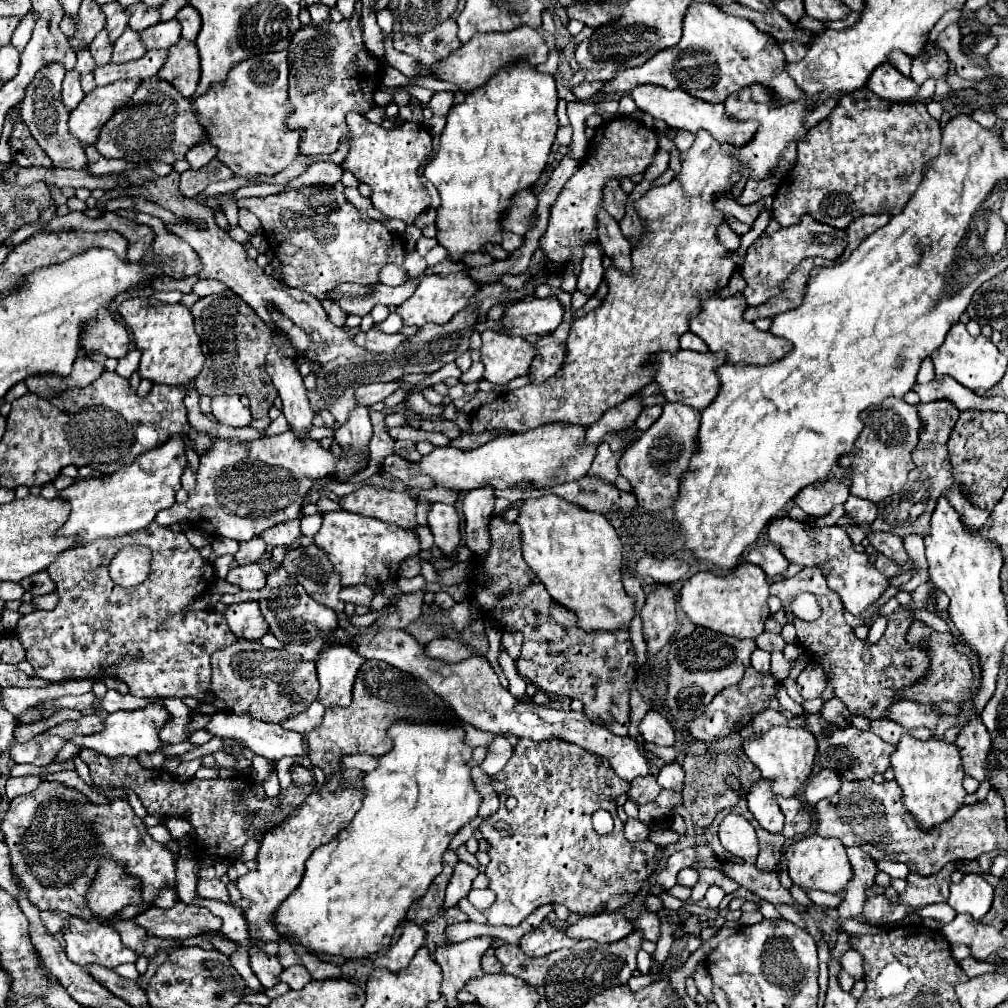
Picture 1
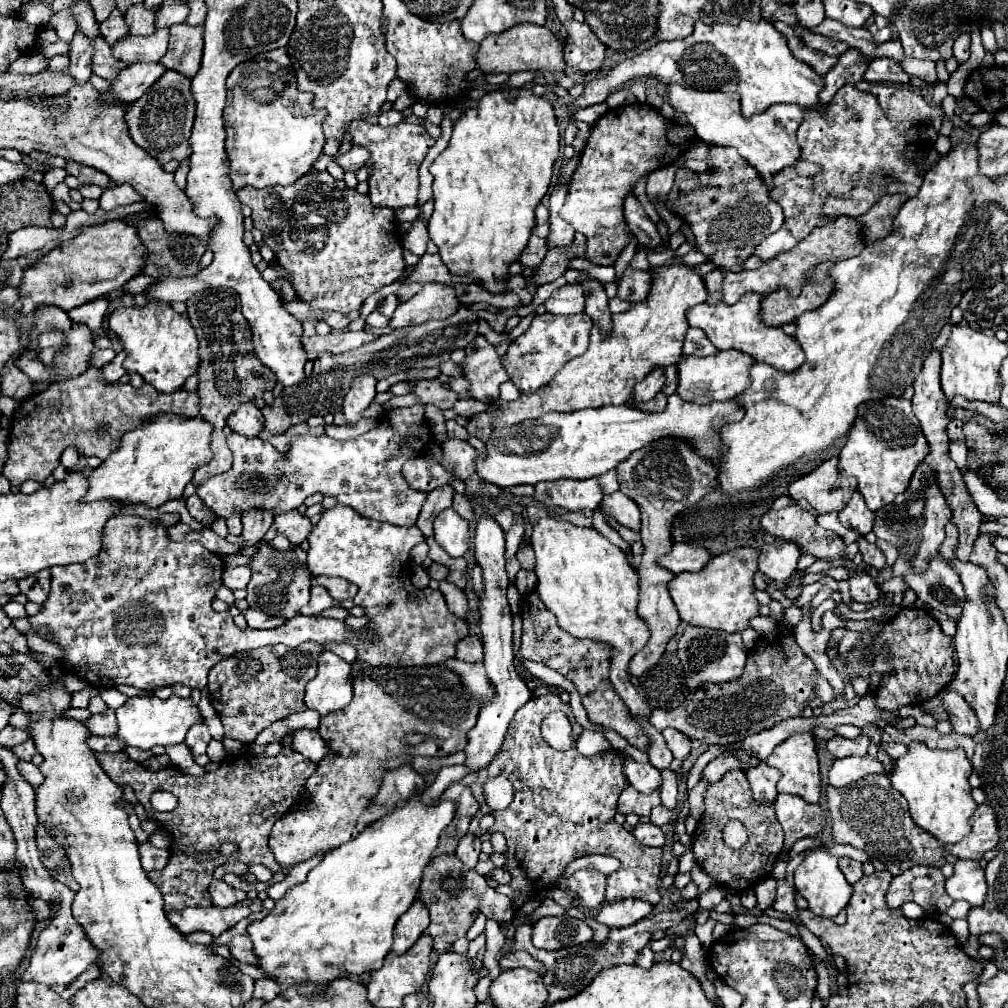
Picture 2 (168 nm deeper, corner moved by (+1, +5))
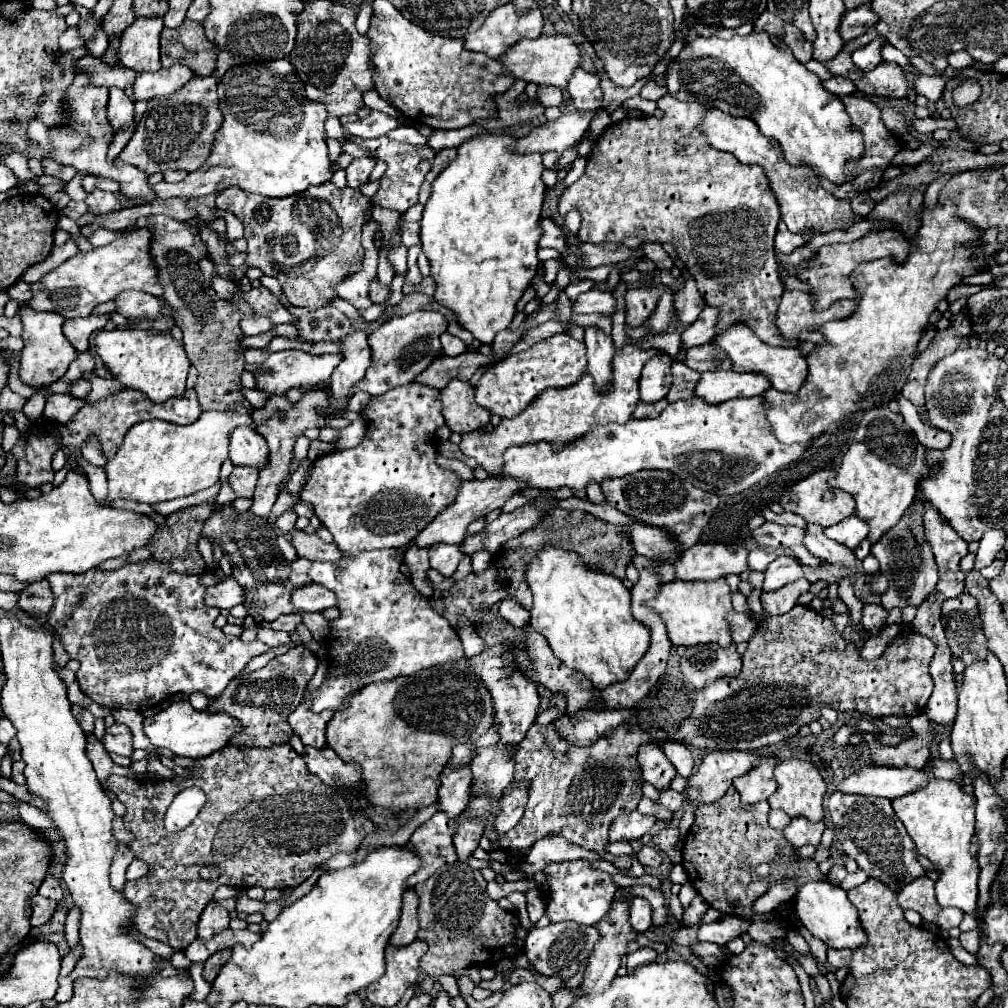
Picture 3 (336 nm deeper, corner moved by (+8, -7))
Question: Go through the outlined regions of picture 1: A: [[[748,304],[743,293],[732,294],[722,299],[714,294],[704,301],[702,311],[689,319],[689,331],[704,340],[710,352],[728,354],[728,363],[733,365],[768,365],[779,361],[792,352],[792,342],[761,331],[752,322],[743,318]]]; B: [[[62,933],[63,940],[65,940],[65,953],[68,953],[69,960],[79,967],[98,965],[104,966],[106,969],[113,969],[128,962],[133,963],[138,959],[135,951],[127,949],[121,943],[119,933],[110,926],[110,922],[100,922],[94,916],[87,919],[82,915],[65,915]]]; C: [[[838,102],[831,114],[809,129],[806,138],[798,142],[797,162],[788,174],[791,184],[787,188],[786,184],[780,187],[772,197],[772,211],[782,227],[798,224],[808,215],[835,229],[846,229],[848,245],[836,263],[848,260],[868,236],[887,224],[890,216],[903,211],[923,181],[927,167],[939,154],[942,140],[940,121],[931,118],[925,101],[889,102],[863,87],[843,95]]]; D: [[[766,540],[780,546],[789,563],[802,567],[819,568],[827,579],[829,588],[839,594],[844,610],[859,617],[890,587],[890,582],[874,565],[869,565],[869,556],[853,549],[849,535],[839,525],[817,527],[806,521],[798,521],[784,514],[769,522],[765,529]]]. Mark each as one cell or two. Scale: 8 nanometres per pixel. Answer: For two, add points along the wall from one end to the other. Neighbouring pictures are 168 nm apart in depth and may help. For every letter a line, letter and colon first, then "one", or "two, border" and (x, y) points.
A: one
B: one
C: two, border (890, 215), (885, 212), (862, 215), (854, 219), (845, 228)
D: one

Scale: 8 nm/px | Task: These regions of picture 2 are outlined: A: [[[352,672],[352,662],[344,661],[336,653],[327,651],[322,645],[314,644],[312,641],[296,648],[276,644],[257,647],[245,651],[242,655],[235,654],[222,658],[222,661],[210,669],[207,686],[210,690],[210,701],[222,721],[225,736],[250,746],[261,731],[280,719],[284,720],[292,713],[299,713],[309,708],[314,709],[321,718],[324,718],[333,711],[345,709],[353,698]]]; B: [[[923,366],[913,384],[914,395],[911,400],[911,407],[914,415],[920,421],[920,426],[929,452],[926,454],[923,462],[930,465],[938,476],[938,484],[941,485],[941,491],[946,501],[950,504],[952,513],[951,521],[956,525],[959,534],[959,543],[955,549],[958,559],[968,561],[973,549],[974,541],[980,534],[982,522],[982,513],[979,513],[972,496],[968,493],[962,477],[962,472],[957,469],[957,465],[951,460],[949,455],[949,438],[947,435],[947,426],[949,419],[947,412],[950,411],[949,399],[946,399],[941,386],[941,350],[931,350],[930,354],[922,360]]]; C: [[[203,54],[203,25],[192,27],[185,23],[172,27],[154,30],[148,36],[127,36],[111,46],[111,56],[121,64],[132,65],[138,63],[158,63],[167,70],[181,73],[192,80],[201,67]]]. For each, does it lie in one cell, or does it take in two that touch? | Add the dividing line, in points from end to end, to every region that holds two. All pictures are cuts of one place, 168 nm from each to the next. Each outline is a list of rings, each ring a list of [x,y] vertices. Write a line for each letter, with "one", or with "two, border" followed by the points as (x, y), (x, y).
A: two, border (324, 649), (319, 654), (316, 672), (304, 688), (303, 702), (307, 707)
B: one
C: two, border (169, 28), (166, 52), (159, 61)

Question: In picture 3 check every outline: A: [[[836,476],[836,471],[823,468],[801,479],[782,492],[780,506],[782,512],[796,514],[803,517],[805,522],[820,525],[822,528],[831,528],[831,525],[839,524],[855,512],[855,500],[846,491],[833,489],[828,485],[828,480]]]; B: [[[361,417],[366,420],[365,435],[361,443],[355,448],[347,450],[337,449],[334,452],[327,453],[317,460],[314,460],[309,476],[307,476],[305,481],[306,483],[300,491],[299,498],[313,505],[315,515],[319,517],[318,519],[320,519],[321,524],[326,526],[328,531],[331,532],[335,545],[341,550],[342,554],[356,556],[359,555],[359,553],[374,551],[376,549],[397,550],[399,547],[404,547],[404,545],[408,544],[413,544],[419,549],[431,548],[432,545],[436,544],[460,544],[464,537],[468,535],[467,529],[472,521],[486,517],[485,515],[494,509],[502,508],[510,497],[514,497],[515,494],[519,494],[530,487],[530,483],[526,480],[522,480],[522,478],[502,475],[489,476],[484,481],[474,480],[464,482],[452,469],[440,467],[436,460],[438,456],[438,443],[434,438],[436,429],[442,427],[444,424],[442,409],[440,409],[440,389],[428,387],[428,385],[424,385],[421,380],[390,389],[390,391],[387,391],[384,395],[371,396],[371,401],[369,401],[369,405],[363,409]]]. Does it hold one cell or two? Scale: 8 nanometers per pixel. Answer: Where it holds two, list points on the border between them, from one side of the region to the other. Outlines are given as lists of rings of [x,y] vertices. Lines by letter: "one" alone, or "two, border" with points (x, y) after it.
A: one
B: two, border (463, 481), (460, 484), (454, 501), (427, 524), (410, 543)

